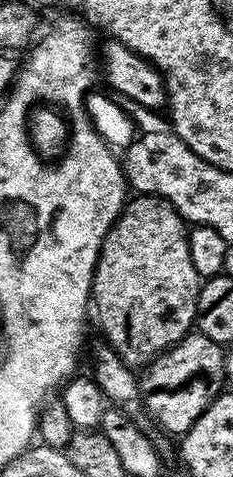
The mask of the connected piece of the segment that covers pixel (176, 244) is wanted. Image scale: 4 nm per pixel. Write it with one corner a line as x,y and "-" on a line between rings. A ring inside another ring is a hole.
135,196
128,201
124,211
119,218
111,225
110,232
105,236
103,247
99,253
99,262
95,265
95,280
93,283
93,306
99,309
99,322
103,325
103,330
107,333
106,341
112,350
128,364
136,364
135,362
143,362
142,364
150,364
159,357
165,350
170,350
172,346
176,346
180,340
186,338
192,333
193,327
196,325
197,319
197,300
199,299
199,288
201,279
197,268
193,268
193,260
189,256
189,233
188,223
184,218
175,211
175,207
169,205
164,198
156,198
154,196

